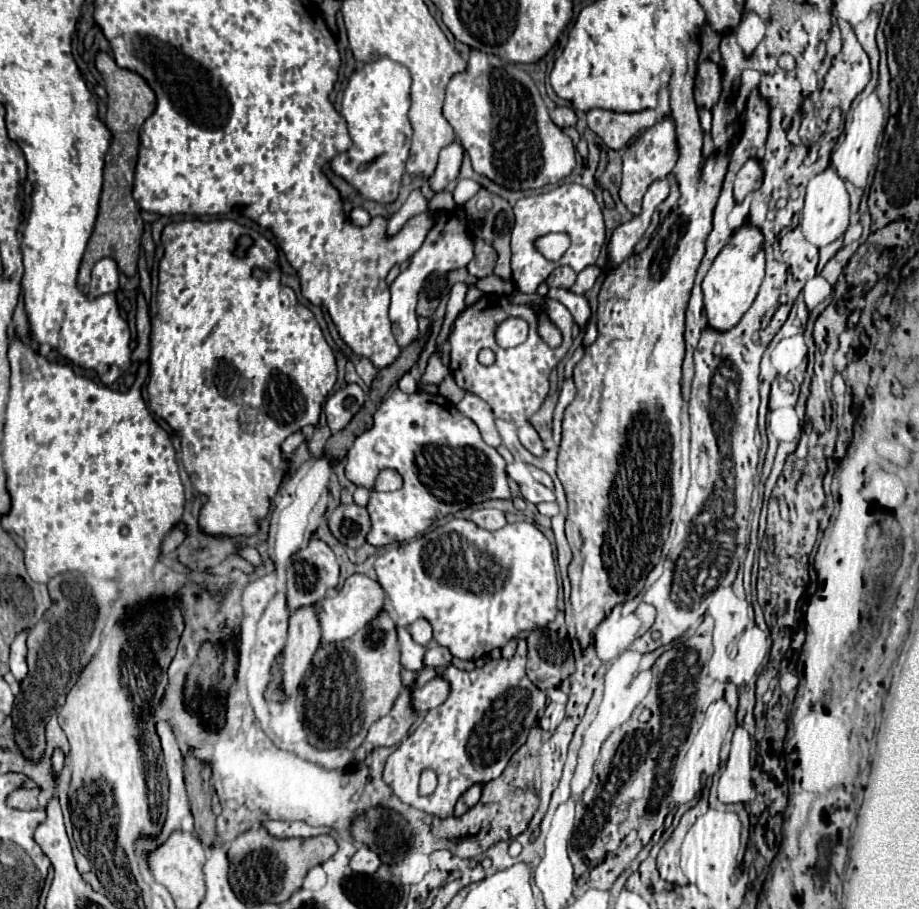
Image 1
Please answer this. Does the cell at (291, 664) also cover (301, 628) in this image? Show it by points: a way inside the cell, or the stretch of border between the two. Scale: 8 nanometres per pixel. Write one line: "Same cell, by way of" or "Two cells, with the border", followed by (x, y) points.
Same cell, by way of (302, 646)

